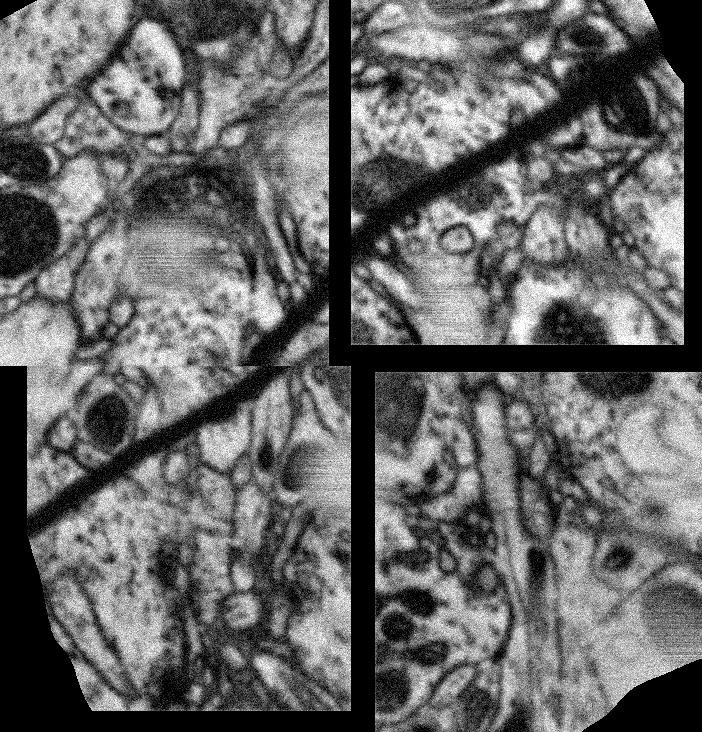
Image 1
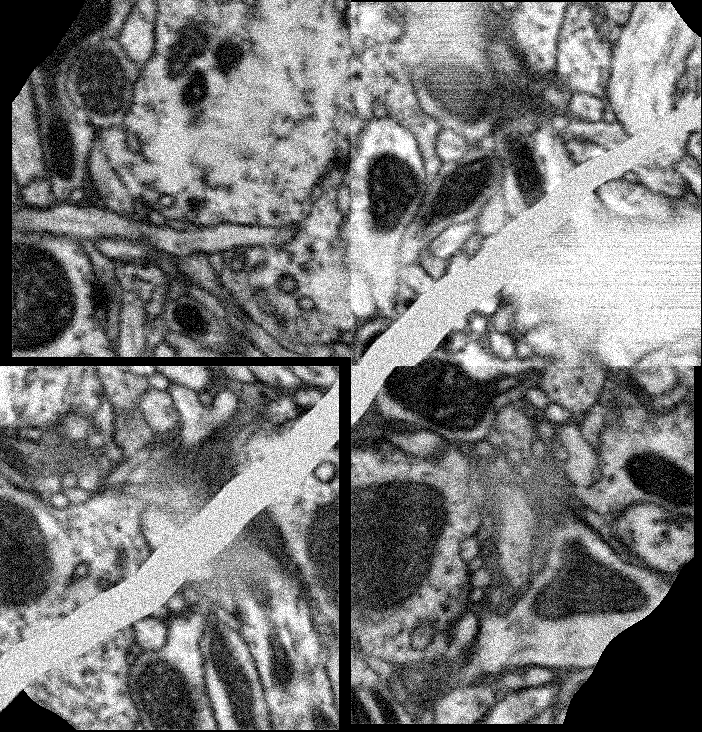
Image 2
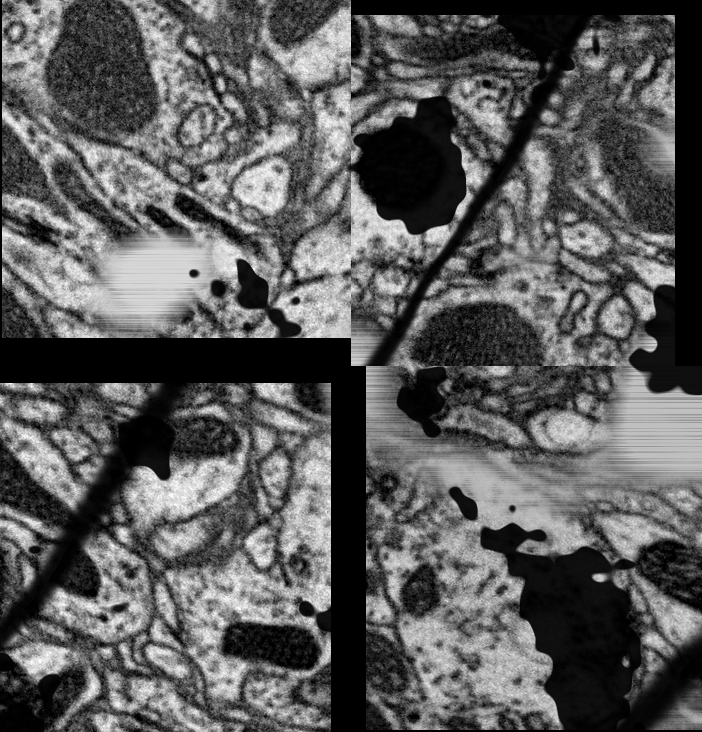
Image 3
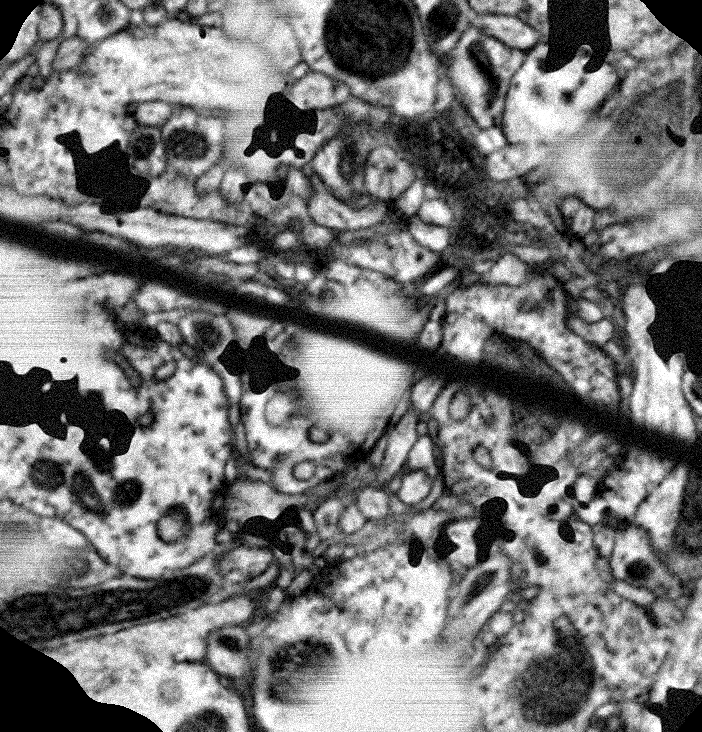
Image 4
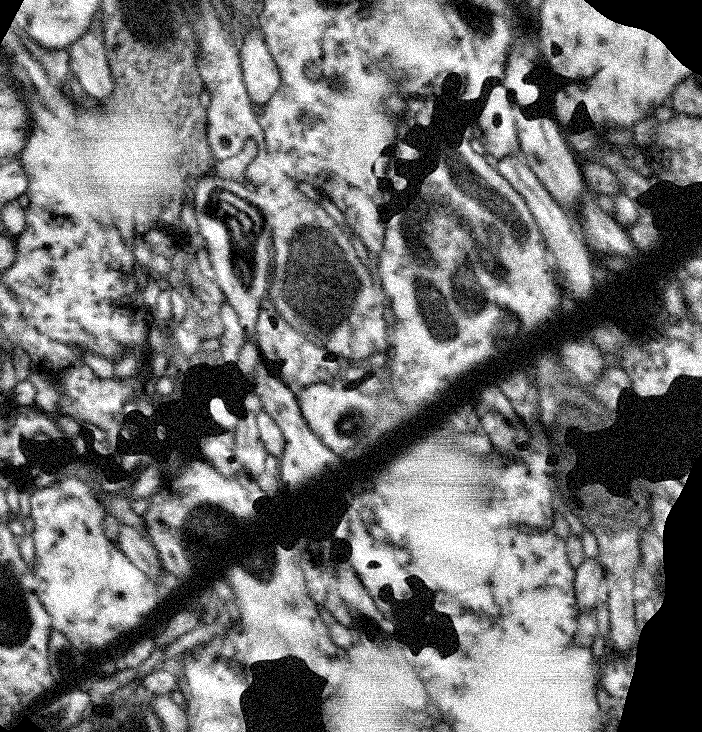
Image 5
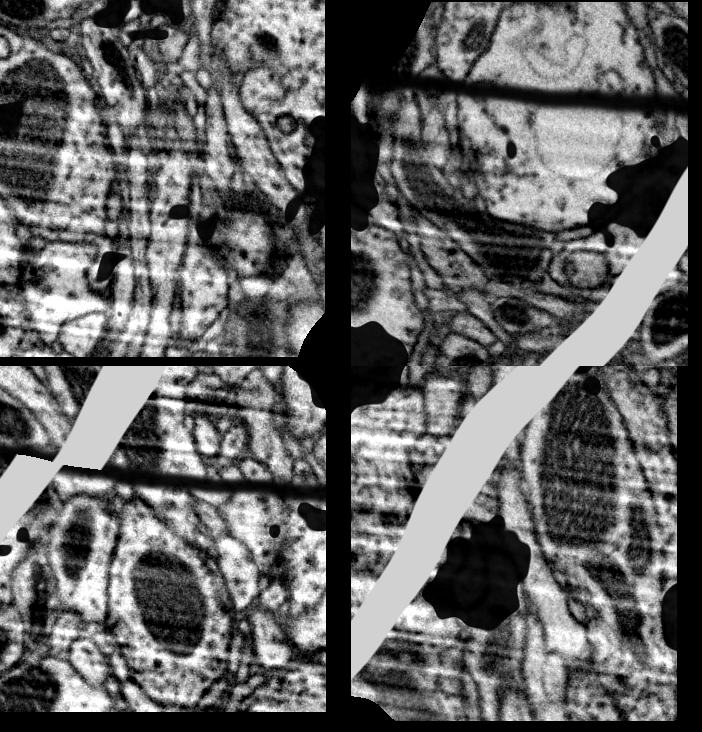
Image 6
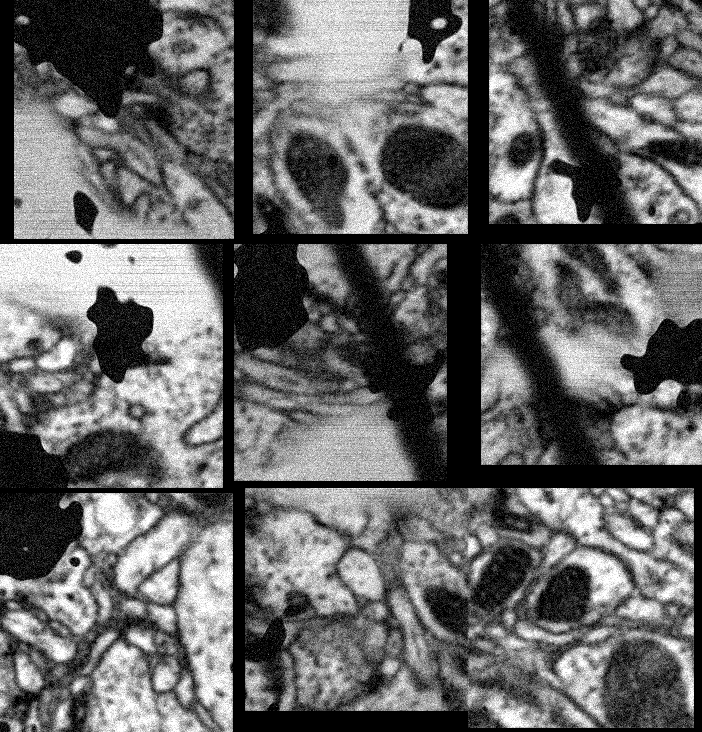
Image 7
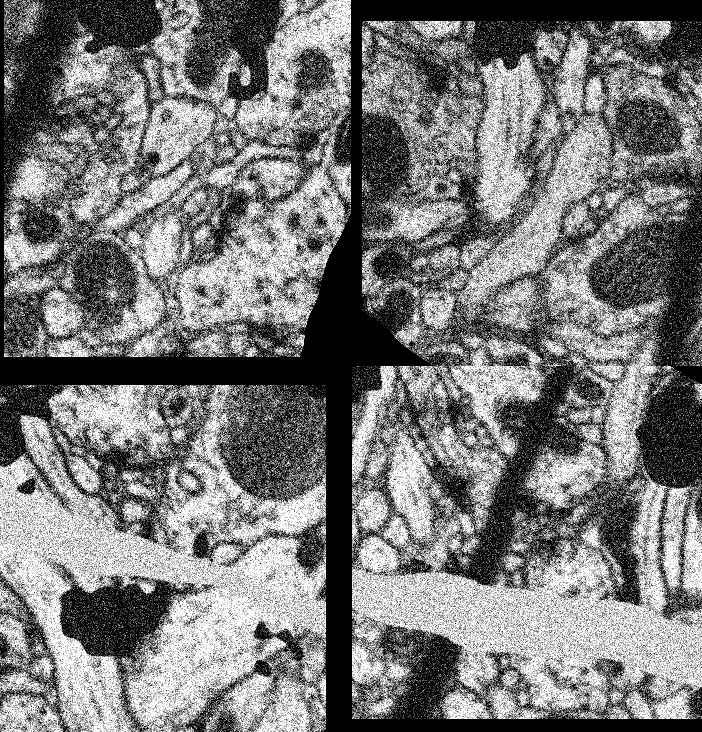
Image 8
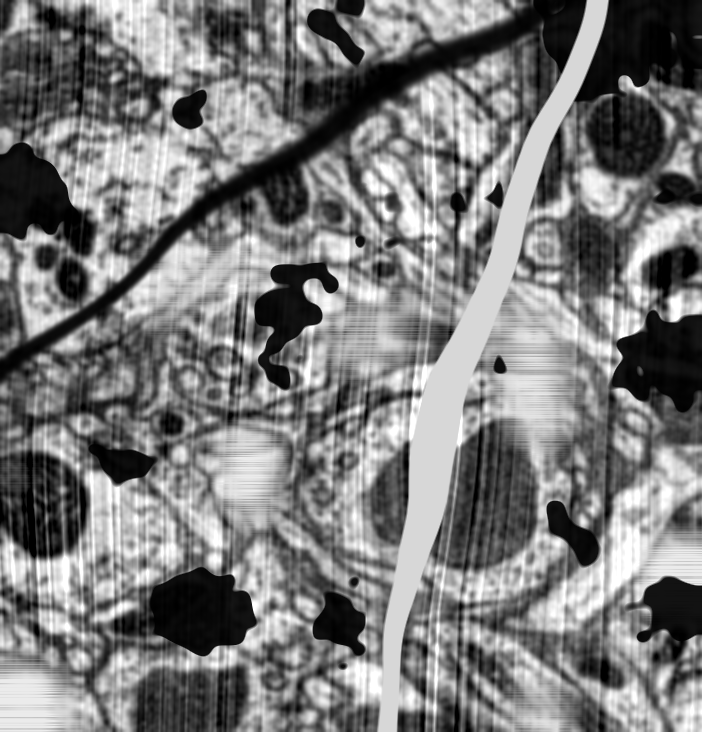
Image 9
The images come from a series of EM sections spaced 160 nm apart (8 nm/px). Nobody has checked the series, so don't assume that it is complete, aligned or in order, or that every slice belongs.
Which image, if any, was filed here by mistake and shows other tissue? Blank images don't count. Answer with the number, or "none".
8

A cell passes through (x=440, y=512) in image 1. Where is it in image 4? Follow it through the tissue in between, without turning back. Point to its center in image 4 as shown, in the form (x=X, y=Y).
(x=259, y=507)

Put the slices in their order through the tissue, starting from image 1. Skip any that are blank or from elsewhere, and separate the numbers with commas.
1, 4, 9, 2, 3, 6, 7, 5

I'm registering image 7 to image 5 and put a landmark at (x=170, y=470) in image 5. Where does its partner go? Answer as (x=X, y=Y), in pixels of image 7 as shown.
(x=6, y=698)

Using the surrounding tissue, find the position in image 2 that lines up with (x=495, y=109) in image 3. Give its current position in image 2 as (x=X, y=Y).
(x=139, y=290)

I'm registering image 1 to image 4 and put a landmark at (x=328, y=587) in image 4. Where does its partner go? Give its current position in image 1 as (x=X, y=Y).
(x=577, y=460)

